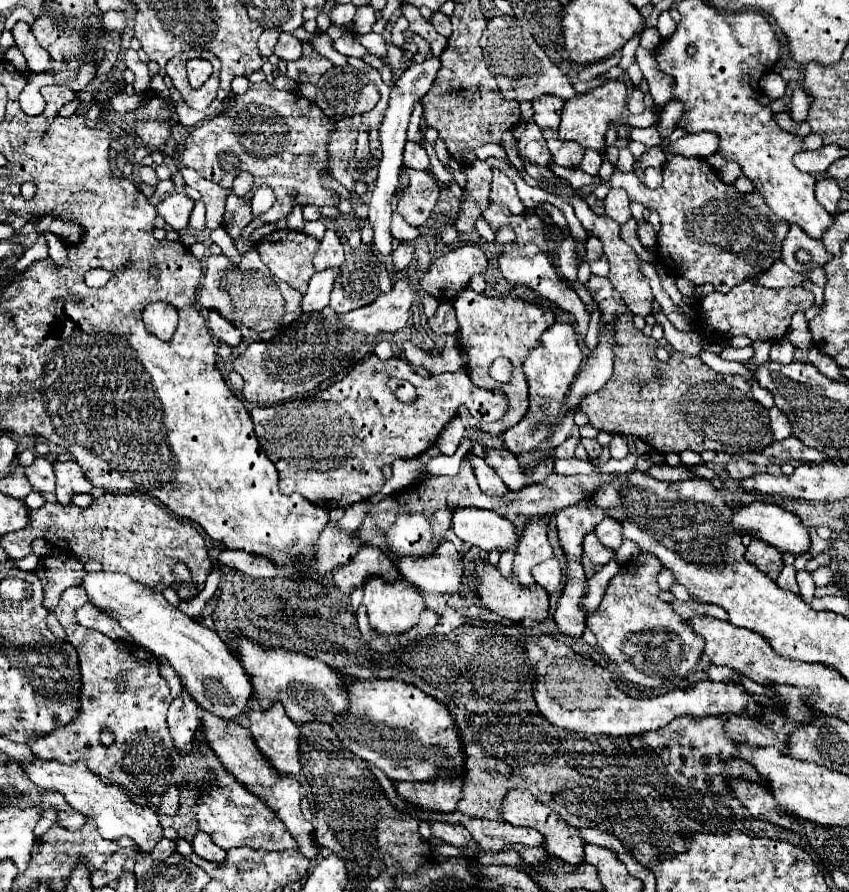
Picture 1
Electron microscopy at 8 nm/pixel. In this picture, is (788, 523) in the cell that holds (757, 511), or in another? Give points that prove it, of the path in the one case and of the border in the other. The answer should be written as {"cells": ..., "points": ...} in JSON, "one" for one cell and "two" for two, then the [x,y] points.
{"cells":"one","points":[[773,513]]}

